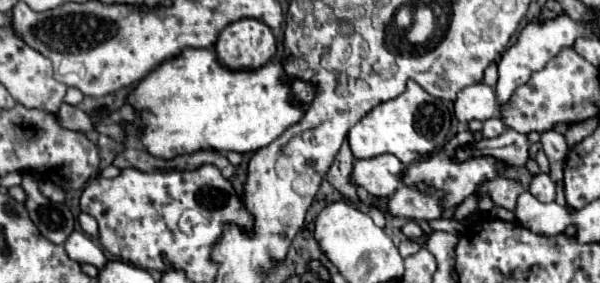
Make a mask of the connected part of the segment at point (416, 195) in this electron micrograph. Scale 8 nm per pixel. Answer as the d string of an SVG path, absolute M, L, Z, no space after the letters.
M399 187L391 197L387 197L387 213L393 217L407 217L415 221L439 219L441 195L427 195L415 187Z

